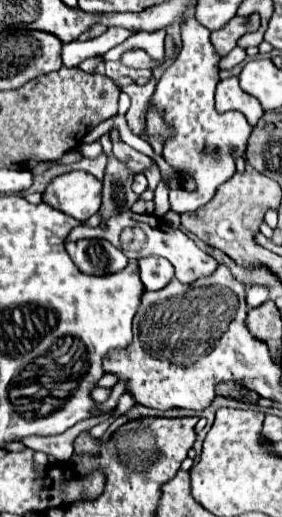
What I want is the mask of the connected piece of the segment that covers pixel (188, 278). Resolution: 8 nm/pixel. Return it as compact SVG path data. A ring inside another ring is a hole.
M120 212L112 218L106 220L106 226L100 228L92 228L92 226L86 226L86 224L80 224L78 228L72 230L70 238L68 240L82 240L82 238L104 238L108 242L112 242L116 248L122 248L124 254L130 258L130 260L138 260L138 258L144 258L144 256L162 256L166 260L170 260L170 264L174 266L174 276L184 282L184 284L190 284L202 276L208 276L212 274L216 268L218 268L218 262L206 254L204 250L200 250L196 246L196 242L192 238L188 238L182 230L178 228L170 228L166 224L166 220L154 216L154 214L134 214L134 212ZM126 230L126 240L122 240L122 232Z

